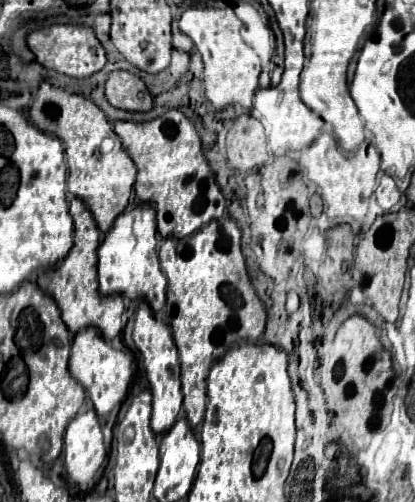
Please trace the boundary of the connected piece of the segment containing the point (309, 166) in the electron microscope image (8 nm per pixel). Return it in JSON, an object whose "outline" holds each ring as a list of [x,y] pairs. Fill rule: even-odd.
{"outline":[[[321,135],[309,149],[299,153],[299,169],[323,197],[323,213],[329,221],[343,217],[357,221],[365,219],[369,211],[369,199],[375,193],[375,179],[379,171],[379,155],[371,143],[363,145],[355,157],[345,157],[337,151],[337,143],[331,135]]]}

